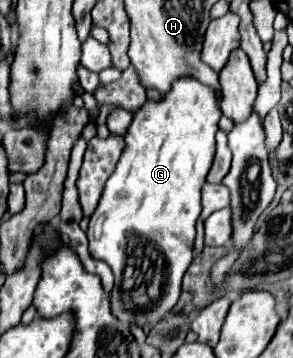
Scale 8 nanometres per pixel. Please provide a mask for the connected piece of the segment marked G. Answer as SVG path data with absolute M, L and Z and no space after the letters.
M180 79L180 83L176 83L162 101L146 101L134 113L134 121L126 131L124 155L108 179L104 195L90 217L90 227L86 231L90 255L108 263L114 273L110 303L112 313L124 323L138 323L144 331L148 331L178 303L182 277L194 259L194 223L200 215L200 189L216 151L214 135L218 131L220 115L216 91L208 91L208 87L192 83L192 79Z

